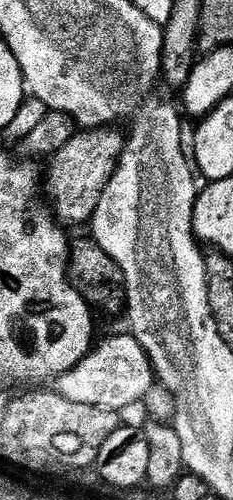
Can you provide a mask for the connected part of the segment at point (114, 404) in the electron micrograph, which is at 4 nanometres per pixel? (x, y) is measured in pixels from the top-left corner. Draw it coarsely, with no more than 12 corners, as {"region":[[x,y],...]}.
{"region":[[140,341],[97,344],[56,381],[68,401],[120,413],[155,385]]}

